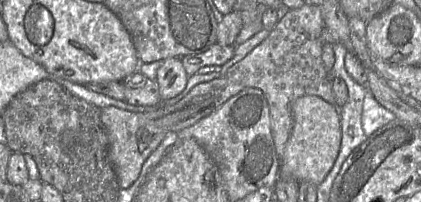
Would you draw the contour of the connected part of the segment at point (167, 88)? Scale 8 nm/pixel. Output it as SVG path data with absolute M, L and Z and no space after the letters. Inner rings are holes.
M181 58L165 59L156 77L162 103L180 94L185 89L188 78Z

